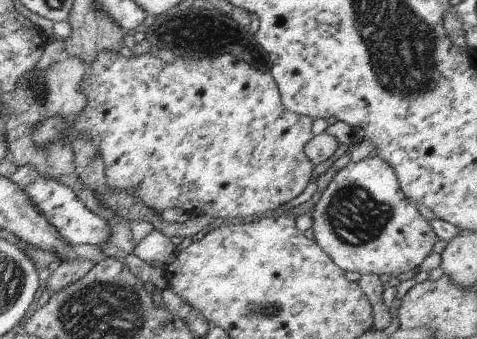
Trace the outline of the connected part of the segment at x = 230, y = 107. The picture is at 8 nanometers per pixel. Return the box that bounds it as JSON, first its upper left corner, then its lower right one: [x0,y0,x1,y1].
[30,50,316,223]

